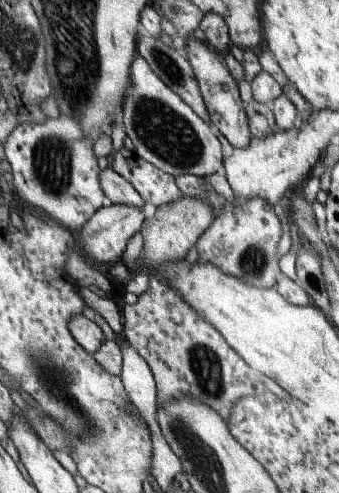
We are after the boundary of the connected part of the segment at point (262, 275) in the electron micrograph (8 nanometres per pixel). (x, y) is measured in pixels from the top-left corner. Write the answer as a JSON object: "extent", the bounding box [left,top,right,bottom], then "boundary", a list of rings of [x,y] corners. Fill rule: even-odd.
{"extent":[195,196,282,288],"boundary":[[[235,196],[235,203],[224,200],[221,212],[195,244],[199,260],[212,262],[224,273],[232,274],[247,284],[261,288],[275,286],[282,275],[279,269],[281,256],[277,253],[282,233],[278,215],[278,208],[261,197]]]}

